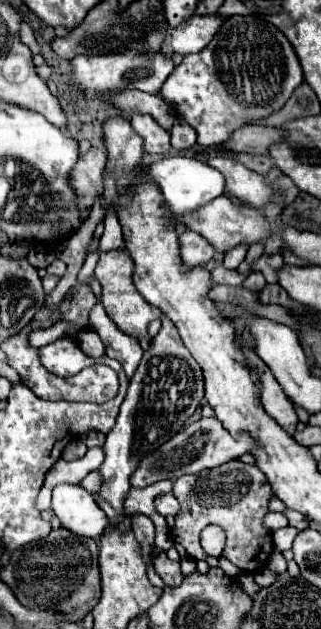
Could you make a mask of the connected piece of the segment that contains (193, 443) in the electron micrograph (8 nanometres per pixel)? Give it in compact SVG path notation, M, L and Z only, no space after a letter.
M201 417L199 421L191 423L183 431L179 431L175 437L171 437L167 443L163 443L163 447L159 447L151 455L145 455L141 459L141 463L139 463L139 467L135 469L135 475L131 475L131 487L143 489L143 487L153 485L153 483L163 481L163 479L177 479L177 477L187 475L187 473L199 473L203 469L219 467L219 465L223 465L223 463L227 463L231 459L237 459L243 453L249 453L251 447L255 447L251 437L241 435L239 439L235 439L219 423L219 419Z

